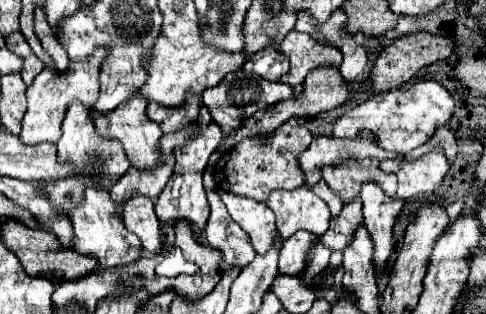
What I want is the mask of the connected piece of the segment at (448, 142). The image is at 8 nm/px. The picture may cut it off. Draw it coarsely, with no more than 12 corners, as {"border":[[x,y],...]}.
{"border":[[439,126],[427,144],[407,158],[417,158],[433,146],[443,146],[449,162],[455,160],[457,144],[449,126]]}

